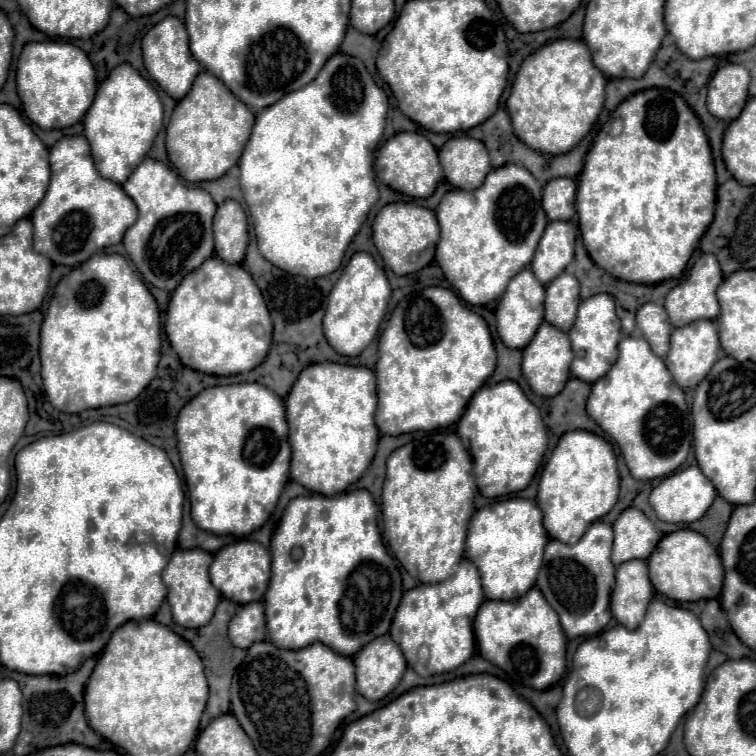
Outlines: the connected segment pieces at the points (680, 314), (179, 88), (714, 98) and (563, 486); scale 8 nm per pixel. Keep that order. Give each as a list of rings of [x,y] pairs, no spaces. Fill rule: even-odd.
[[[702,254],[696,260],[696,264],[692,266],[688,278],[682,284],[678,284],[676,288],[672,288],[664,300],[664,308],[666,308],[672,324],[676,328],[680,328],[680,326],[686,326],[686,324],[696,322],[696,320],[714,320],[720,314],[720,306],[716,300],[716,290],[718,290],[720,282],[722,282],[722,272],[720,272],[716,256]]]
[[[166,16],[162,22],[152,26],[146,36],[142,38],[142,58],[144,66],[154,82],[168,92],[172,98],[180,100],[186,96],[186,92],[192,88],[192,82],[196,74],[200,72],[200,64],[194,56],[190,56],[190,46],[188,46],[188,32],[186,26],[176,18],[176,16]]]
[[[742,64],[722,66],[708,84],[708,110],[722,120],[734,120],[740,116],[748,100],[750,72]]]
[[[588,430],[566,432],[542,468],[538,506],[544,512],[544,528],[550,538],[576,544],[586,528],[608,514],[618,500],[620,476],[612,444]]]

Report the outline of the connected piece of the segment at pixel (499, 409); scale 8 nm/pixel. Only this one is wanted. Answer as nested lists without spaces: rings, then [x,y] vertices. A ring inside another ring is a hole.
[[[510,380],[482,386],[472,396],[456,432],[472,454],[478,490],[486,498],[508,496],[524,490],[539,471],[548,444],[540,410],[524,396],[522,388]]]

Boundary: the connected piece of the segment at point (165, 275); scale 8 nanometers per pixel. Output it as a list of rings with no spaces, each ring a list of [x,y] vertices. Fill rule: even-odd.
[[[144,158],[132,172],[132,176],[122,184],[122,188],[138,206],[138,220],[124,234],[124,248],[148,284],[172,292],[186,274],[190,274],[194,268],[198,268],[204,260],[208,260],[214,254],[212,218],[216,212],[216,202],[206,190],[184,186],[164,162],[152,158]]]

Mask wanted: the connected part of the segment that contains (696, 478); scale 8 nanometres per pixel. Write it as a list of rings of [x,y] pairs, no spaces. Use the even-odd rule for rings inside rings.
[[[688,466],[684,470],[674,472],[672,476],[666,476],[652,492],[650,492],[650,506],[654,508],[656,516],[664,522],[672,524],[688,524],[694,520],[700,520],[704,512],[710,508],[710,504],[716,498],[716,488],[714,484],[700,472],[698,466]]]

